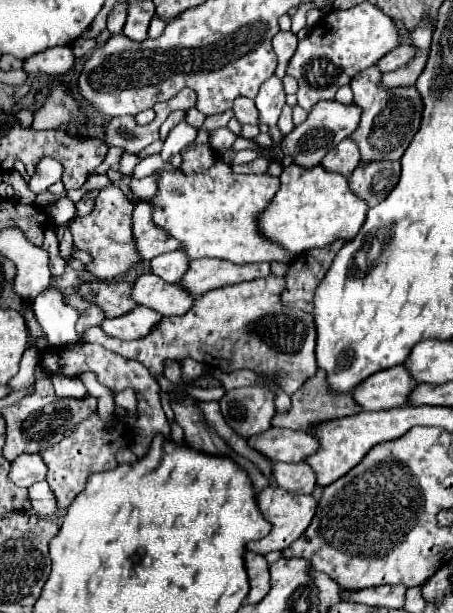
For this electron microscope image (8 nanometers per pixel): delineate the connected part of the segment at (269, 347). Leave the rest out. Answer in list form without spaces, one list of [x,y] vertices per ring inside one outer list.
[[[269,275],[265,279],[227,285],[223,289],[213,289],[213,291],[201,295],[199,299],[195,299],[195,307],[189,313],[185,313],[183,317],[163,317],[163,321],[143,339],[135,339],[135,341],[115,339],[115,337],[109,337],[107,333],[103,333],[101,327],[91,327],[81,337],[87,343],[103,345],[109,351],[115,351],[115,353],[119,353],[127,359],[135,359],[135,361],[143,363],[145,367],[149,367],[153,377],[163,371],[163,361],[165,359],[181,361],[181,359],[193,357],[193,359],[209,365],[209,367],[215,367],[215,361],[217,361],[217,367],[223,369],[223,371],[251,369],[255,373],[265,373],[269,377],[277,375],[277,379],[281,375],[279,385],[283,387],[283,391],[287,395],[293,395],[317,371],[317,365],[315,365],[315,339],[317,339],[317,333],[315,333],[313,313],[297,311],[297,309],[287,307],[287,305],[281,303],[283,289],[285,289],[285,279],[277,277],[277,275]]]

